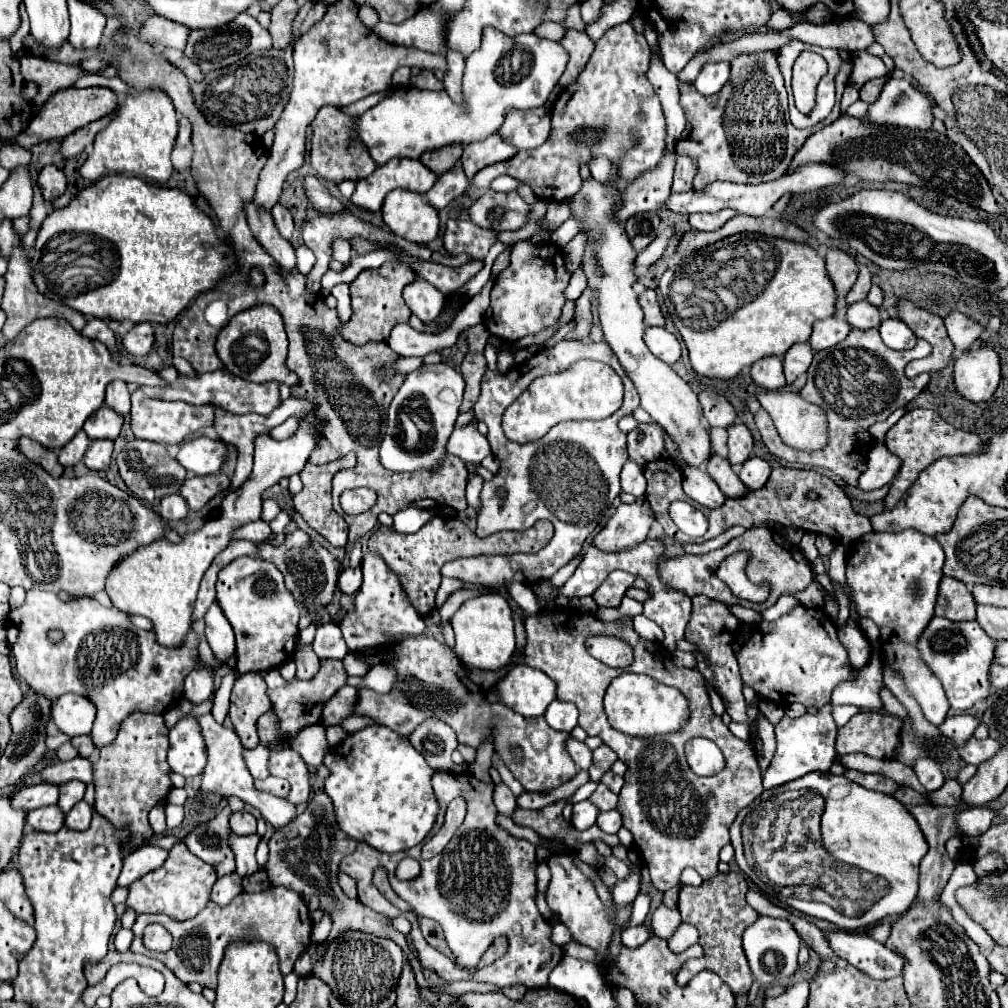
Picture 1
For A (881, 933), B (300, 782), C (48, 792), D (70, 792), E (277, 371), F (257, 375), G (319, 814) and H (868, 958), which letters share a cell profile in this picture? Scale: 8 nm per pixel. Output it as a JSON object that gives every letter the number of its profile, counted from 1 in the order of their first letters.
{"A":1,"B":2,"C":3,"D":4,"E":5,"F":5,"G":6,"H":7}

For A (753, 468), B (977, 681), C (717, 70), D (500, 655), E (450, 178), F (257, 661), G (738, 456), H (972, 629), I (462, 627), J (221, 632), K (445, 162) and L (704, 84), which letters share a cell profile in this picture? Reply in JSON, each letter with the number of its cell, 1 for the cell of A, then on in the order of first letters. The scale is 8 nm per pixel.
{"A":1,"B":2,"C":3,"D":4,"E":5,"F":6,"G":7,"H":2,"I":4,"J":8,"K":9,"L":3}

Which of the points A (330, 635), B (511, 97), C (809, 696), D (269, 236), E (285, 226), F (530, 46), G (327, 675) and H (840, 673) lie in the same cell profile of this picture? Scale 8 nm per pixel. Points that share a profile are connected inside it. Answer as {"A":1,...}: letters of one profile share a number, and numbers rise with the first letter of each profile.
{"A":1,"B":2,"C":3,"D":4,"E":5,"F":2,"G":6,"H":3}

